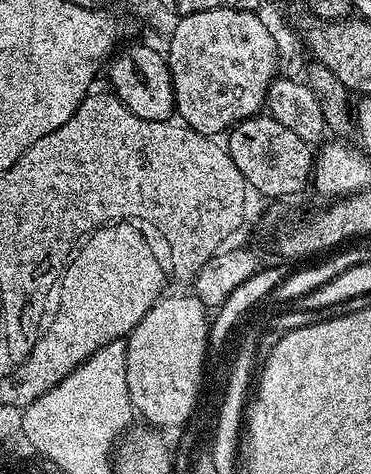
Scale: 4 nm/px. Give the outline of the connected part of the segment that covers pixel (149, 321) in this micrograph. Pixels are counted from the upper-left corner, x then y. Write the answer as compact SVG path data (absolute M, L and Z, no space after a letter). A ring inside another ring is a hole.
M192 293L169 295L157 300L147 317L135 325L125 345L127 353L127 393L133 402L133 410L141 415L146 424L157 429L180 428L181 423L195 415L199 406L197 394L201 391L201 374L205 371L205 354L209 351L211 338L211 315Z

